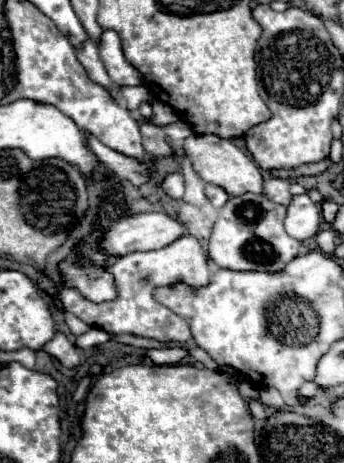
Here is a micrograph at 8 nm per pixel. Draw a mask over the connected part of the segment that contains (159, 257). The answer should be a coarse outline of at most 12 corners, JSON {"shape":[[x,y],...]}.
{"shape":[[190,234],[108,268],[118,296],[94,304],[62,286],[88,326],[160,342],[192,338],[156,286],[208,284],[208,256]]}

